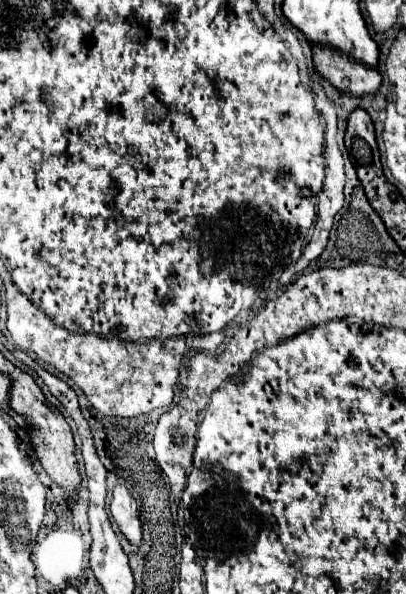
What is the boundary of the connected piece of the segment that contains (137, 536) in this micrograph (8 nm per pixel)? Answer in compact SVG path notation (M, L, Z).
M118 485L114 489L112 501L110 501L110 511L112 511L112 517L114 517L120 533L132 545L140 545L142 543L142 529L140 529L140 519L138 519L138 505L126 487Z

